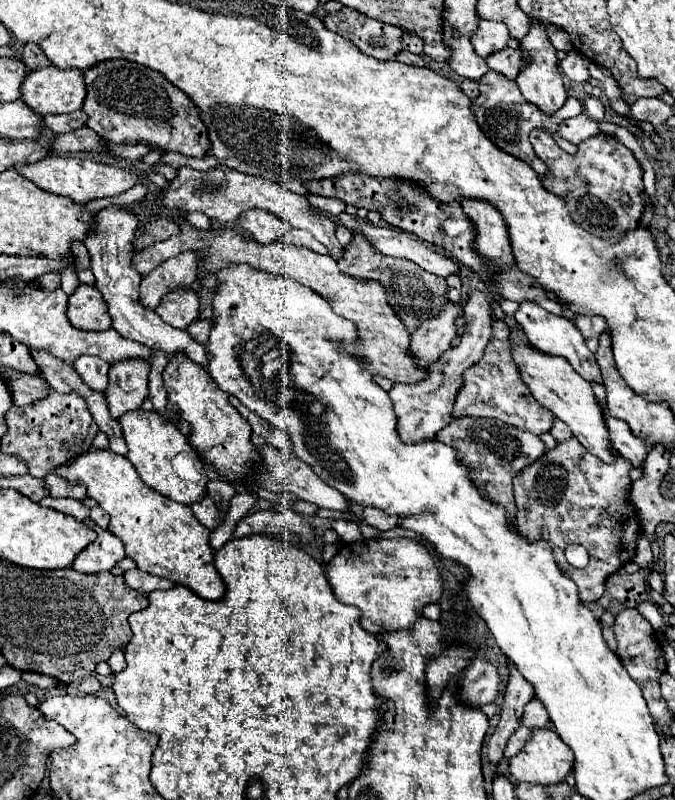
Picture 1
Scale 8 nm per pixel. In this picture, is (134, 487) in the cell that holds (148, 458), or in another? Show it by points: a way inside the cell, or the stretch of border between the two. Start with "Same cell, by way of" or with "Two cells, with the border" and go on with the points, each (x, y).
Two cells, with the border (126, 456), (146, 486), (153, 488), (156, 492), (163, 494), (174, 502), (190, 505)

